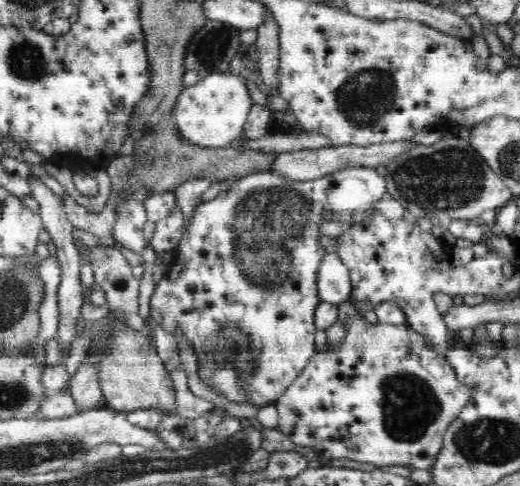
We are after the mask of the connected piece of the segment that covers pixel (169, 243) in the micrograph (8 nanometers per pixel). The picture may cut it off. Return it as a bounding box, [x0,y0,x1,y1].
[150,205,185,252]

